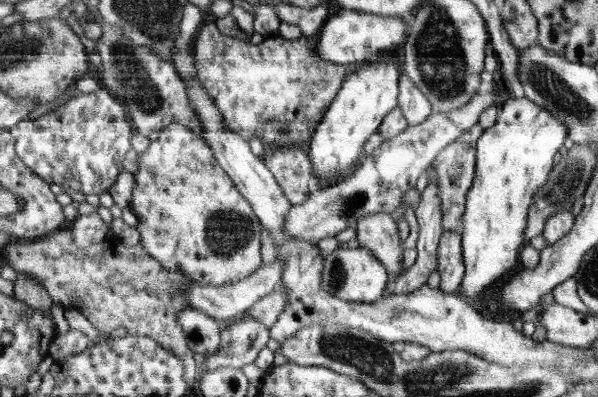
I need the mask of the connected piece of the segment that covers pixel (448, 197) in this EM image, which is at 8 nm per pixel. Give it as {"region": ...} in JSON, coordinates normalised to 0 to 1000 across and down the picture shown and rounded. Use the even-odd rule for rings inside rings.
{"region":[[[803,310],[773,335],[756,365],[749,365],[736,390],[736,491],[742,506],[742,577],[766,577],[773,567],[773,552],[783,531],[783,486],[789,481],[796,461],[796,431],[799,431],[799,360],[809,345],[813,320]]]}

